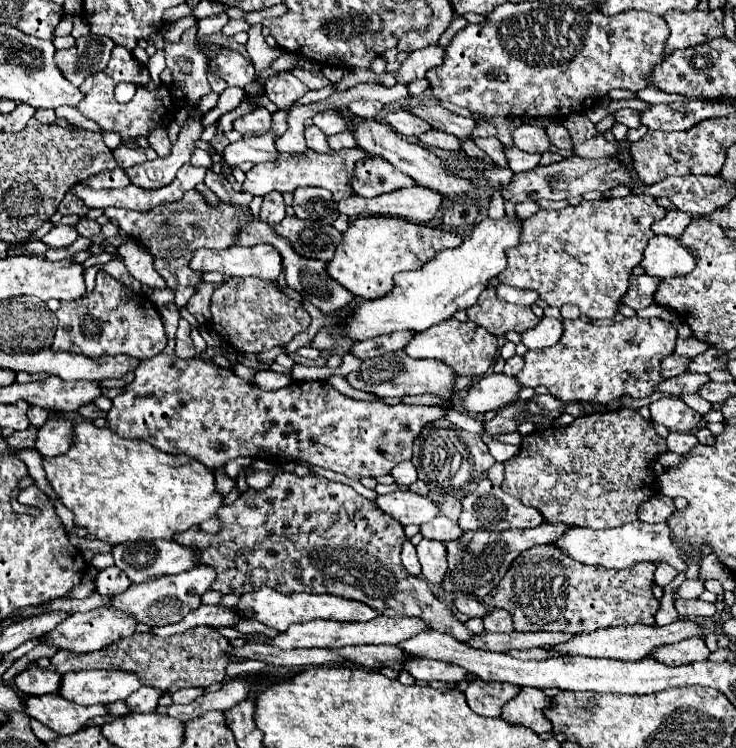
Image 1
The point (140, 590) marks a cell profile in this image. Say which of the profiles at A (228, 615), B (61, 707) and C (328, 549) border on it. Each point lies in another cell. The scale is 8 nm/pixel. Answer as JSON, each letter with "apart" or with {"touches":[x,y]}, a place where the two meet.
{"A":{"touches":[179,620]},"B":"apart","C":{"touches":[214,572]}}

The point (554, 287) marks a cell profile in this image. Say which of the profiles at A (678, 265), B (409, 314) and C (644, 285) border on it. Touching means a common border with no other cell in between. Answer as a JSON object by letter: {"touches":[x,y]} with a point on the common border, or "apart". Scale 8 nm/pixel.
{"A":{"touches":[644,249]},"B":{"touches":[512,247]},"C":{"touches":[626,289]}}

